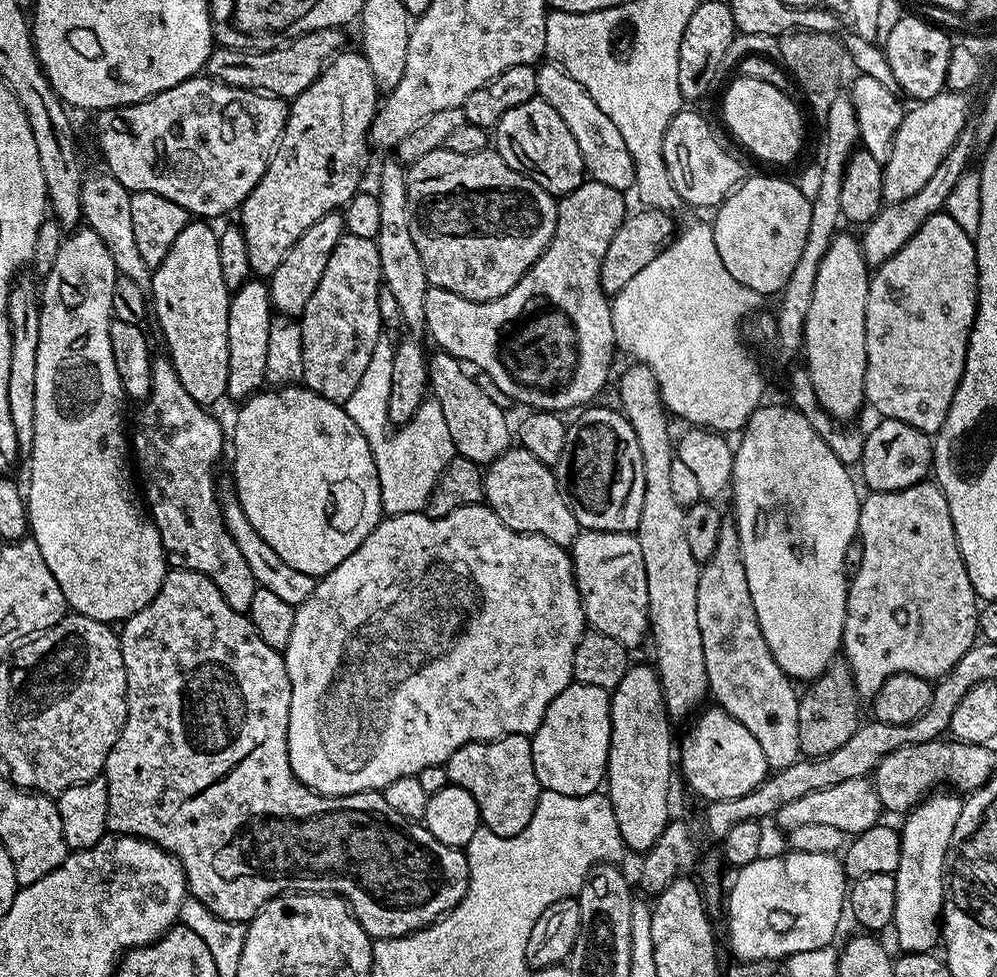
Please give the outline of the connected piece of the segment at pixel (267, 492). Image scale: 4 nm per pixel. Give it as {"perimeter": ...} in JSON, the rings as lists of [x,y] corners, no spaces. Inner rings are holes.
{"perimeter":[[[280,386],[275,390],[261,390],[255,396],[250,396],[243,401],[239,408],[240,413],[236,416],[236,429],[230,432],[231,447],[232,444],[236,447],[236,461],[232,464],[233,470],[236,471],[234,491],[236,497],[240,499],[240,505],[250,526],[254,526],[254,530],[258,530],[258,534],[262,534],[266,546],[271,546],[274,554],[278,554],[278,558],[282,558],[282,562],[286,562],[286,566],[294,566],[294,570],[302,570],[302,574],[310,574],[317,578],[326,575],[342,562],[346,562],[346,558],[350,558],[350,554],[354,554],[354,550],[358,550],[358,546],[362,546],[362,542],[366,542],[368,535],[380,525],[384,512],[380,497],[380,483],[378,482],[378,466],[374,462],[374,454],[370,450],[362,430],[358,430],[358,426],[354,426],[354,418],[350,418],[350,414],[344,407],[335,404],[332,400],[322,398],[316,392],[303,386]]]}

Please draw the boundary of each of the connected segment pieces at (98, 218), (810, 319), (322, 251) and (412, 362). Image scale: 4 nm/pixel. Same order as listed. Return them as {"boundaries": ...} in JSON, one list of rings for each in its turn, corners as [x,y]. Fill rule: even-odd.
{"boundaries":[[[[111,174],[103,175],[87,177],[84,180],[80,195],[83,223],[90,230],[94,230],[94,234],[98,234],[102,242],[106,242],[106,250],[110,250],[110,258],[114,258],[114,266],[119,275],[138,282],[138,286],[145,290],[151,289],[153,269],[149,268],[142,258],[142,253],[138,251],[138,242],[134,238],[134,217],[130,211],[132,193]]],[[[836,235],[830,242],[830,250],[822,254],[822,264],[818,266],[818,276],[814,278],[814,296],[810,298],[810,310],[806,310],[802,357],[804,356],[803,363],[806,365],[818,402],[837,422],[851,421],[848,419],[858,415],[860,407],[865,407],[866,404],[864,375],[866,374],[866,298],[869,279],[870,265],[864,260],[859,239],[855,235],[853,237]]],[[[339,211],[327,212],[314,226],[286,250],[286,258],[278,262],[278,270],[267,281],[268,294],[272,297],[272,307],[281,316],[299,318],[304,315],[306,302],[310,302],[310,294],[318,290],[318,282],[322,282],[322,270],[326,270],[326,262],[330,262],[330,254],[338,246],[338,242],[346,235],[344,217]]],[[[395,159],[388,160],[380,168],[380,188],[378,206],[382,206],[382,226],[378,226],[376,245],[380,259],[380,279],[382,284],[394,294],[401,311],[403,327],[412,331],[395,345],[390,366],[390,398],[388,399],[389,425],[399,426],[410,422],[414,414],[424,405],[430,392],[428,382],[428,357],[424,344],[416,332],[425,331],[426,294],[430,287],[421,255],[414,246],[410,235],[410,210],[408,209],[408,174],[405,165]]]]}

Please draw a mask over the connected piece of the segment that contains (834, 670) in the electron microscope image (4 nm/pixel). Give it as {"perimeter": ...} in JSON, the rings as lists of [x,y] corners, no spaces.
{"perimeter":[[[837,658],[824,672],[799,693],[798,702],[798,746],[804,758],[834,754],[838,746],[843,746],[862,723],[861,701],[856,694],[852,671],[843,659]]]}

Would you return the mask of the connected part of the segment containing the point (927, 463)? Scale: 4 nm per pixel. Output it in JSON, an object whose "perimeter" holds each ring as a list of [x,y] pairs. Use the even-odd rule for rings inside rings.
{"perimeter":[[[881,419],[880,424],[876,424],[872,429],[867,429],[864,437],[864,449],[862,450],[862,458],[858,465],[858,471],[864,475],[867,486],[874,492],[897,492],[903,488],[909,488],[915,484],[921,483],[925,479],[924,476],[933,471],[934,468],[934,440],[929,433],[918,430],[914,426],[906,426],[906,422],[898,422],[897,420]]]}

